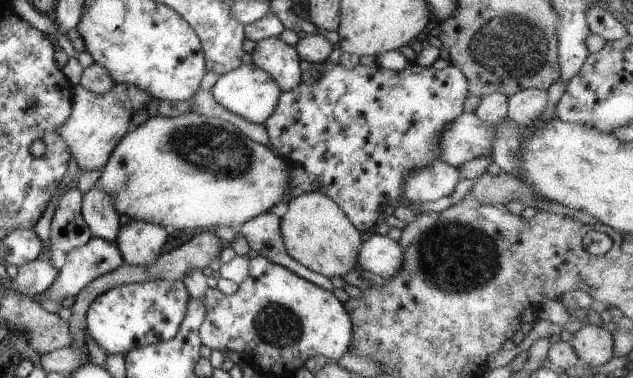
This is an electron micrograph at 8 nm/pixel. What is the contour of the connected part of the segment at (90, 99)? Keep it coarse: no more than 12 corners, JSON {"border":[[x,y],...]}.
{"border":[[123,82],[72,90],[58,127],[80,169],[103,168],[155,98]]}

